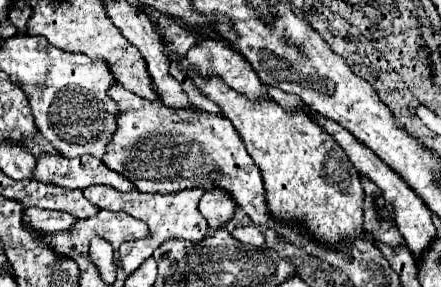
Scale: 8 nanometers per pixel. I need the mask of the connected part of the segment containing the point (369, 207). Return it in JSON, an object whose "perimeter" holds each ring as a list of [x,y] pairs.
{"perimeter":[[[362,180],[364,186],[364,228],[366,232],[372,234],[372,238],[390,244],[390,246],[400,246],[404,238],[400,236],[390,212],[384,206],[384,198],[380,196],[380,190],[368,182]]]}

